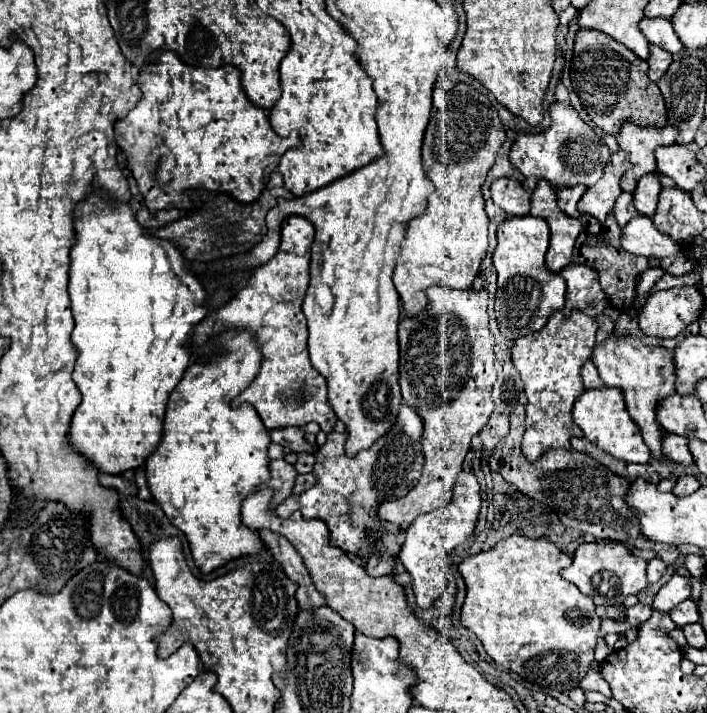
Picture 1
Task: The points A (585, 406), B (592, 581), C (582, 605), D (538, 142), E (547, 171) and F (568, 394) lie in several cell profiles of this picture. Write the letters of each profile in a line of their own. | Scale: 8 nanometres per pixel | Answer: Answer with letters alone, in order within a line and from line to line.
A
B
C
D E
F

